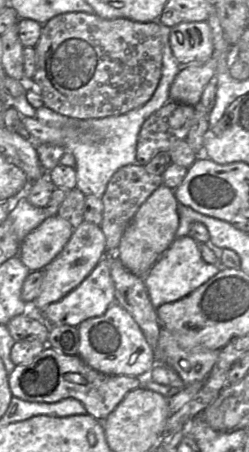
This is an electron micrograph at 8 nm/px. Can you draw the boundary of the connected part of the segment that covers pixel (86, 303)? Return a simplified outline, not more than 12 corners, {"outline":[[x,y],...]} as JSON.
{"outline":[[110,257],[39,313],[50,326],[78,327],[115,302]]}

